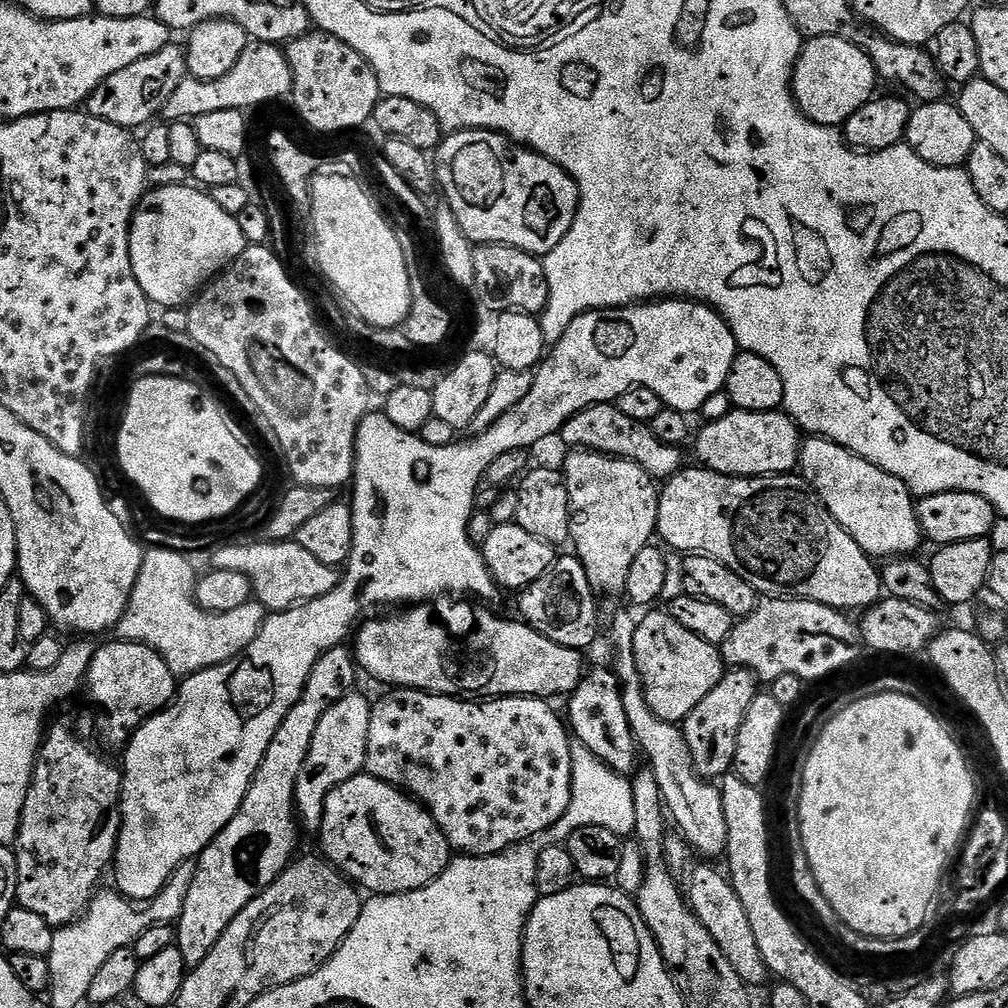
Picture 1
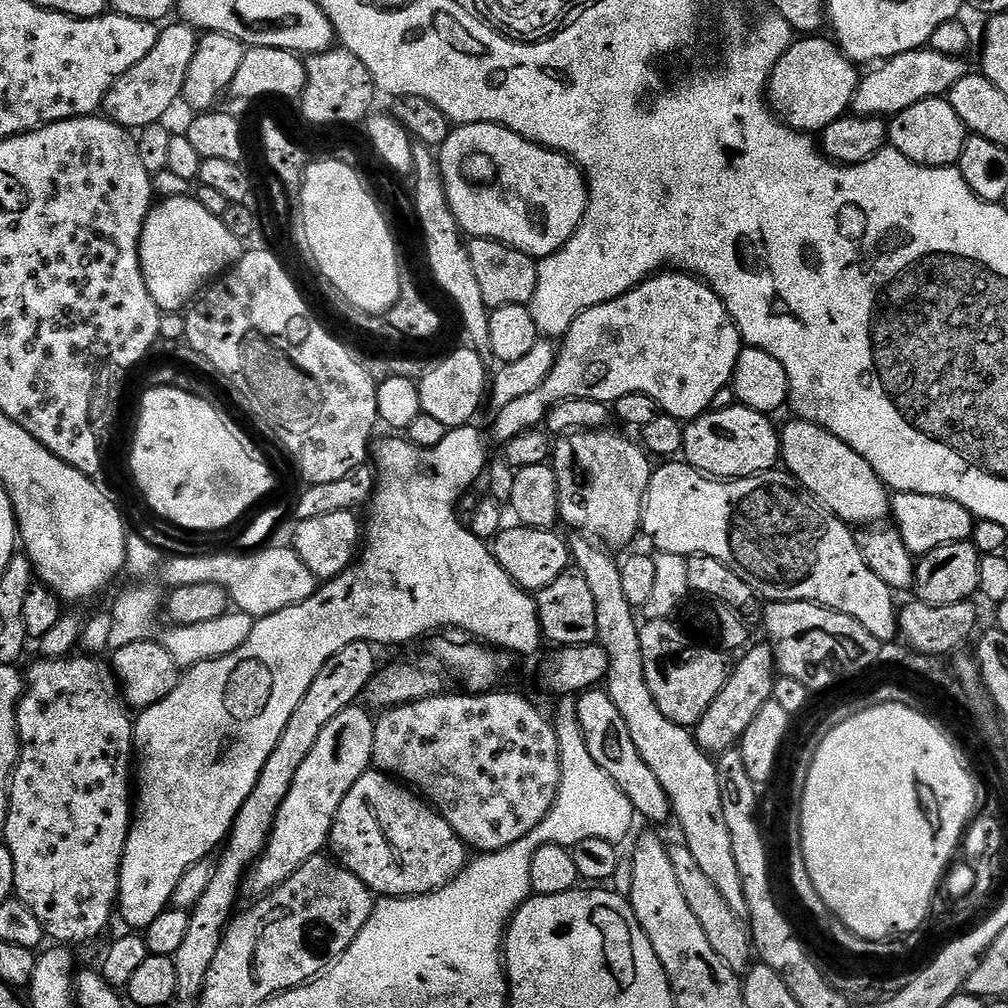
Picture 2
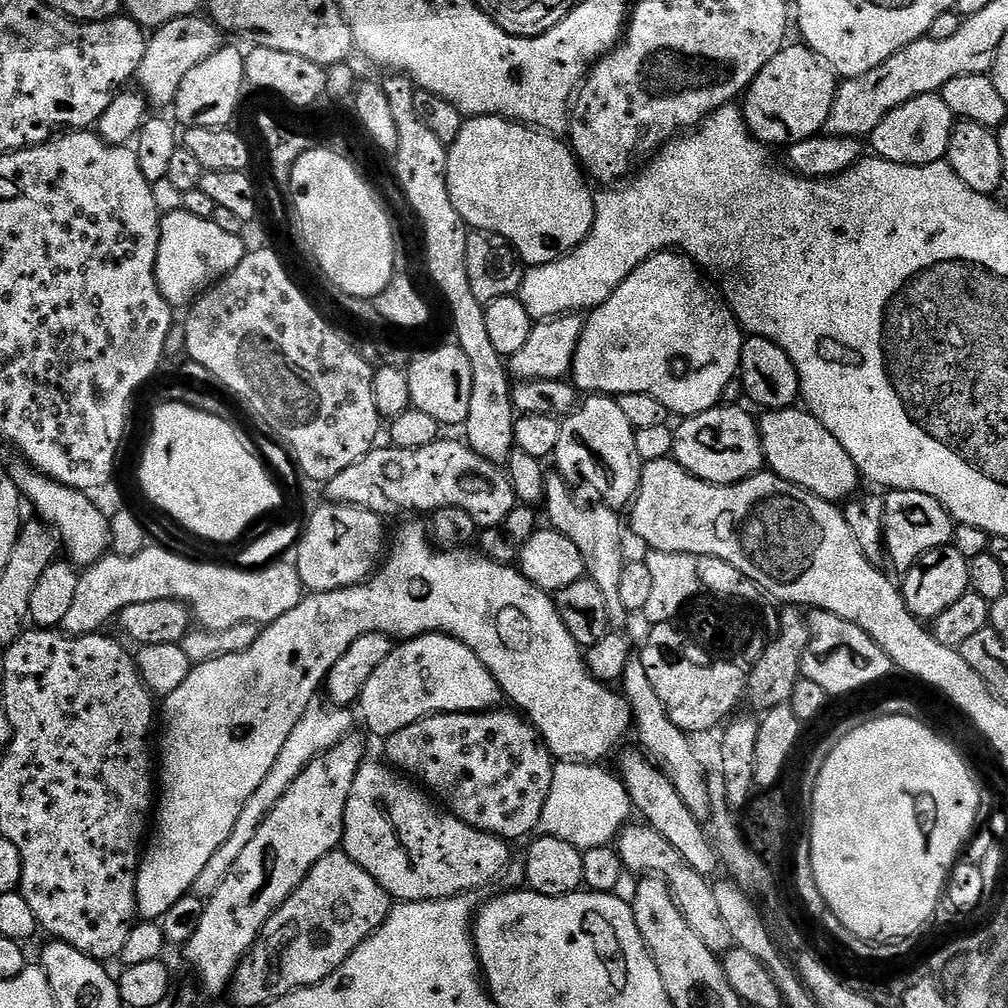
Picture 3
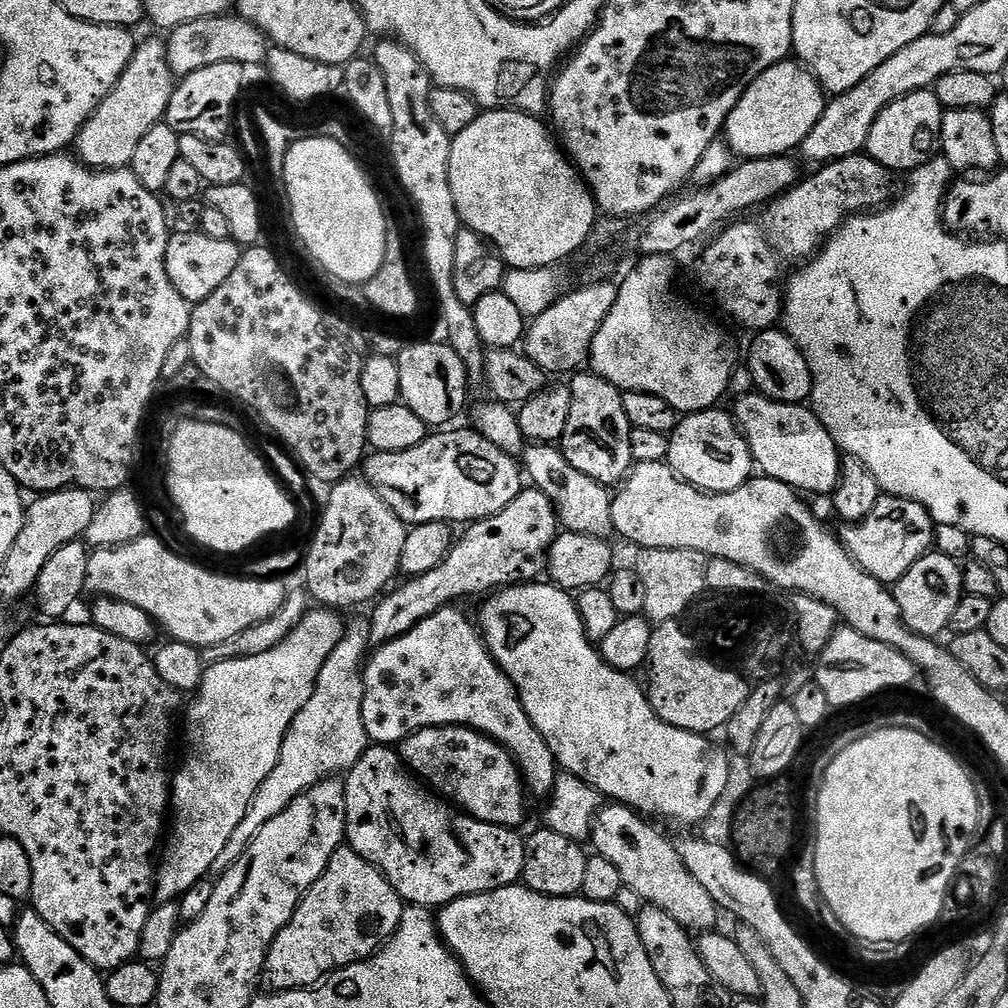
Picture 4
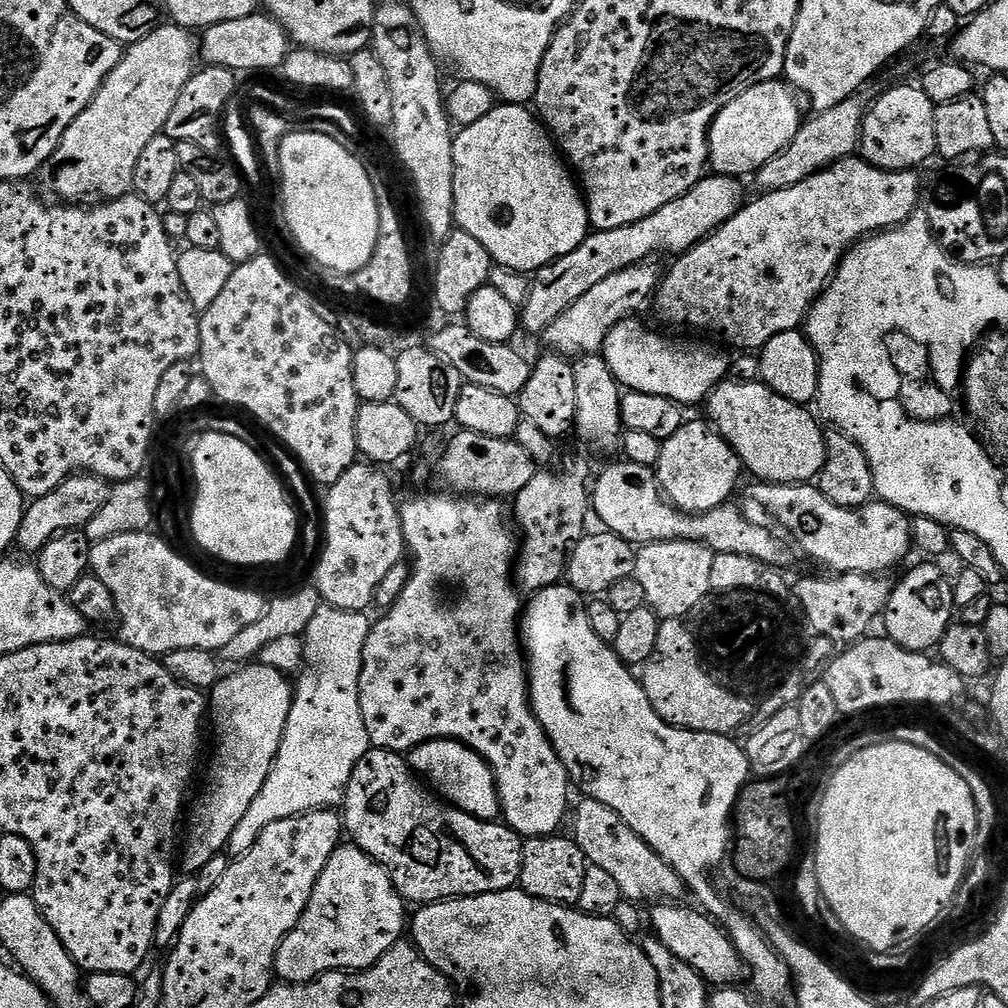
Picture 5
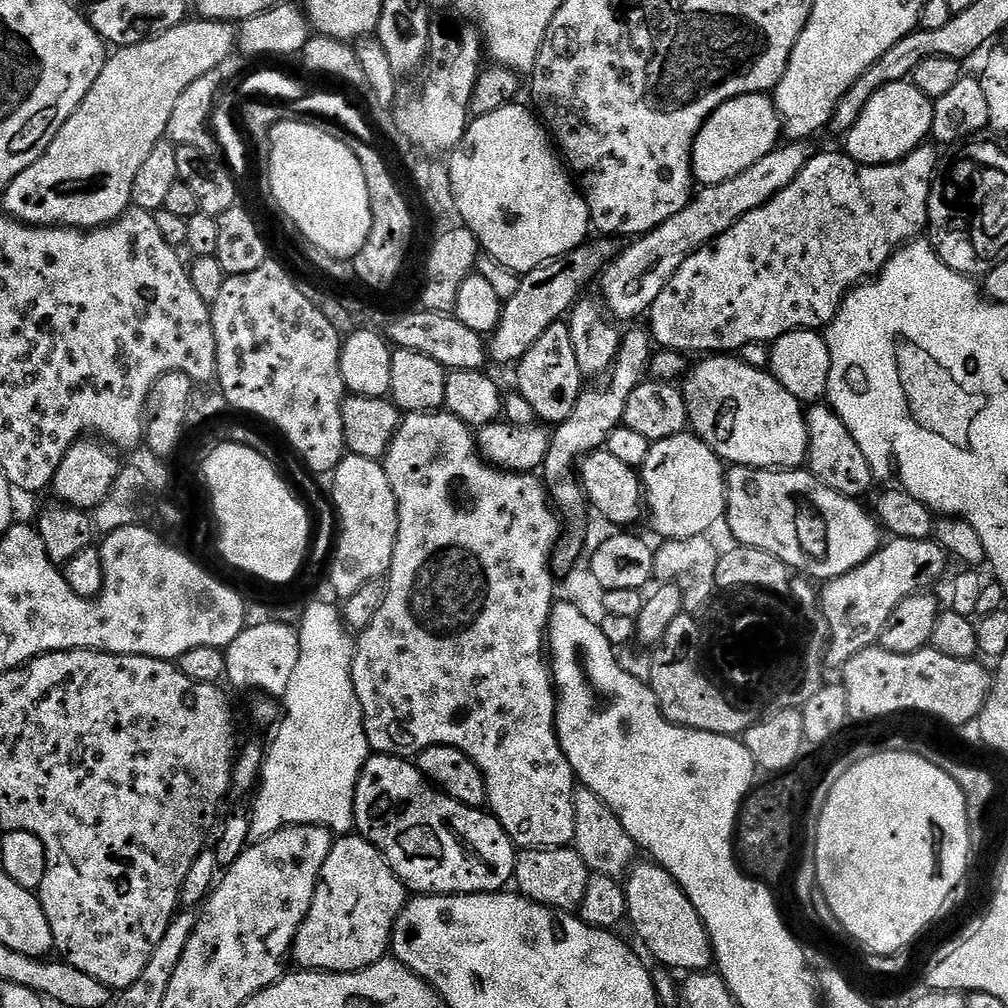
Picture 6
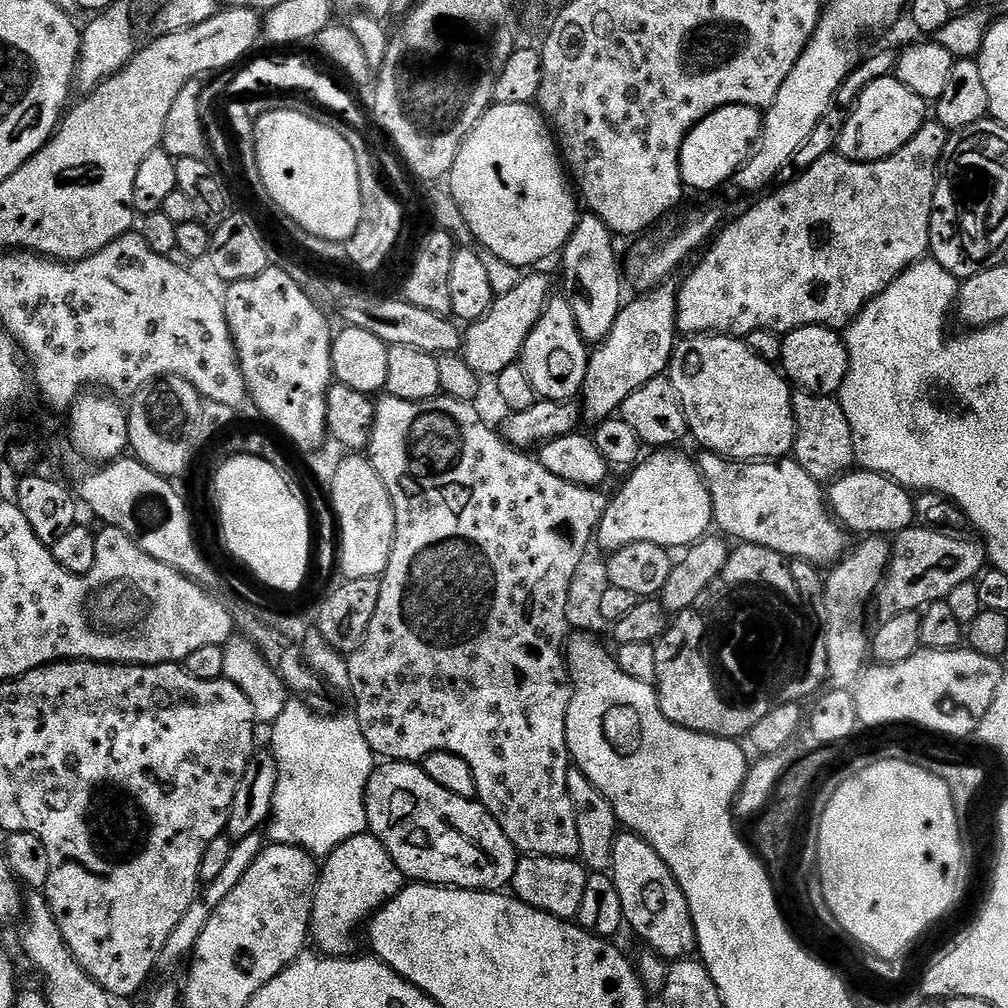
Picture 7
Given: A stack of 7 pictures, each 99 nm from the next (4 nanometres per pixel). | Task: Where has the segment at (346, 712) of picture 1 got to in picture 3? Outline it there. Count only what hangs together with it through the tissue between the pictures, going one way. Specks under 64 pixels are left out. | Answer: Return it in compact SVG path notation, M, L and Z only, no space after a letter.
M356 735L344 736L342 742L311 760L306 770L294 778L290 790L282 794L254 838L250 838L238 862L230 866L222 886L205 903L202 922L198 922L194 938L183 945L182 952L210 995L229 991L237 966L254 946L268 919L302 886L312 867L343 845L350 786L354 786L354 778L366 760L364 740Z

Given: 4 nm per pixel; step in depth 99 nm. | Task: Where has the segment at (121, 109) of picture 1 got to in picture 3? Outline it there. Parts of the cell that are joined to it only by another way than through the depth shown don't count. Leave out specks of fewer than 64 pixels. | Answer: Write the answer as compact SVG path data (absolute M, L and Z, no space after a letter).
M204 14L174 18L174 22L166 22L166 26L155 29L146 46L142 66L138 66L134 77L135 83L140 83L139 91L143 99L153 109L171 109L176 103L178 86L182 86L182 78L186 78L186 74L190 74L190 70L194 70L198 62L210 58L219 48L225 47L225 44L225 33Z

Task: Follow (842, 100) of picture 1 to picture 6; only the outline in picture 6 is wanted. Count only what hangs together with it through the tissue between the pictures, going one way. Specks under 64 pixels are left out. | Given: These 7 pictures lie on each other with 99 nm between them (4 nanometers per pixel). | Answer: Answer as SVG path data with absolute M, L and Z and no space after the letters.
M759 92L758 94L746 94L718 106L714 114L700 127L696 141L692 147L692 175L695 183L700 186L709 184L721 184L726 178L735 178L742 174L742 170L750 170L754 162L766 158L782 140L782 125L780 115L776 109L776 101L771 95Z

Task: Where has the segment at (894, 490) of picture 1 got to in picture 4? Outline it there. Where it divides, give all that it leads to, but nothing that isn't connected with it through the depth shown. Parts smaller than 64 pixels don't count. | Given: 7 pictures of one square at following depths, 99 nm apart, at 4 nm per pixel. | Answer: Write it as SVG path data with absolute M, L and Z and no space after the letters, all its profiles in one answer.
M759 394L739 397L735 404L734 419L750 446L755 467L763 475L804 494L836 491L842 453L811 407L774 402Z

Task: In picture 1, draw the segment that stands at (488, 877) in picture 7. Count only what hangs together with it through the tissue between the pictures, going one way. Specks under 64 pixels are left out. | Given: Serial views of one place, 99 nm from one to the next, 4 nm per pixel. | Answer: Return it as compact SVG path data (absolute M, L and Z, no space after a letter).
M367 774L330 790L318 839L323 859L365 893L378 896L413 892L434 882L454 855L438 822L419 800Z

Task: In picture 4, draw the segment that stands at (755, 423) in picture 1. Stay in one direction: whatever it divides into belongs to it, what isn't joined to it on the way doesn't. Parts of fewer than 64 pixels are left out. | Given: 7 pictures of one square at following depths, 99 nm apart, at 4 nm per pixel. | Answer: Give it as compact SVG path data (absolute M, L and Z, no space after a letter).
M723 407L708 408L705 412L687 413L670 433L667 464L675 470L680 479L700 488L703 492L729 492L738 490L747 480L753 479L754 461L750 446L746 442L740 425L736 423L731 411L723 412Z

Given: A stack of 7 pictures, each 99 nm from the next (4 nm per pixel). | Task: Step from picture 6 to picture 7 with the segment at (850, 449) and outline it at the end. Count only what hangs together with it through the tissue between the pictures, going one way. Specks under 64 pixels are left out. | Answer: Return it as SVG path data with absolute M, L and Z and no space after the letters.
M796 390L792 394L792 409L796 423L796 441L791 455L798 462L798 466L802 466L802 470L806 470L810 478L821 482L835 482L841 476L853 471L856 464L854 434L850 434L850 422L846 422L846 414L842 410L839 399L836 396L821 396L814 392Z

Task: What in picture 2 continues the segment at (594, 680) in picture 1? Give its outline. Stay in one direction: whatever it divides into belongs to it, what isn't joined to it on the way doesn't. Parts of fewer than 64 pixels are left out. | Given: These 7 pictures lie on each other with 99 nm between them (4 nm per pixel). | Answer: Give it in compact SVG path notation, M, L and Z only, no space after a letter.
M589 690L578 699L578 722L582 726L582 734L590 756L617 783L633 804L636 814L660 824L671 817L672 804L668 800L662 782L654 775L654 770L646 766L642 754L638 754L638 746L634 746L634 738L630 738L630 730L626 726L622 714L618 714L618 706L614 706L611 697L604 690Z

